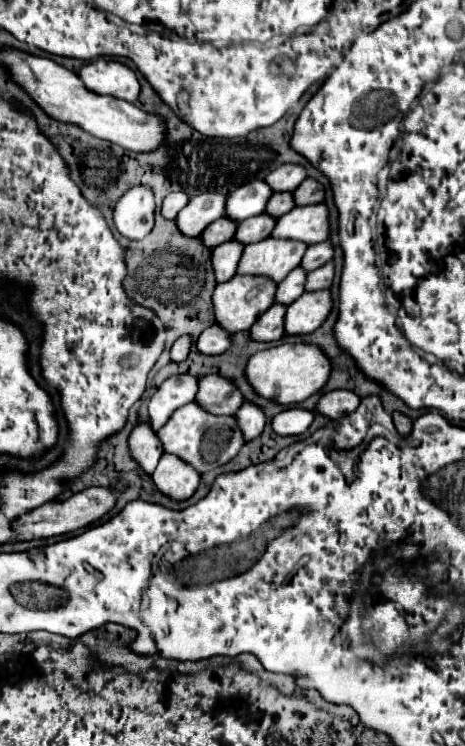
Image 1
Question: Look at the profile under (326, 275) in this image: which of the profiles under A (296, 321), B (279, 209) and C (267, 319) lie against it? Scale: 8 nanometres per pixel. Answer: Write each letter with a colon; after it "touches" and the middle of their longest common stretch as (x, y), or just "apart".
A: touches (316, 290)
B: apart
C: apart

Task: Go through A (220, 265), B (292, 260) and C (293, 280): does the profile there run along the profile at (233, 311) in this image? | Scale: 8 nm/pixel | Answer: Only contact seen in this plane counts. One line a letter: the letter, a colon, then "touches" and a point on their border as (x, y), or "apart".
A: touches (227, 280)
B: touches (259, 276)
C: touches (275, 293)

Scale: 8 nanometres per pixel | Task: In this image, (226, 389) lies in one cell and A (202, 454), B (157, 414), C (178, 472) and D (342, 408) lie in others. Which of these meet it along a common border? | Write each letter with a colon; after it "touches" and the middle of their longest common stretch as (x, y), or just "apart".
A: touches (210, 412)
B: touches (196, 389)
C: apart
D: apart

